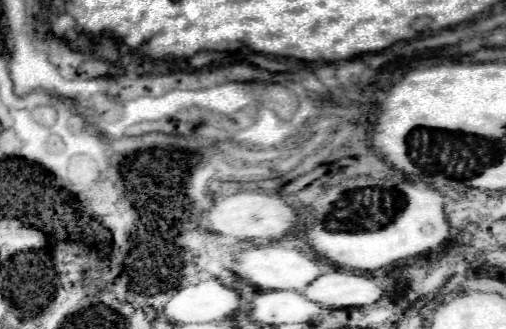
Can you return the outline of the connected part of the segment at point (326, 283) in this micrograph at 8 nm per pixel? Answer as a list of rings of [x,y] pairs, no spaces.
[[[334,270],[316,278],[306,290],[306,298],[318,302],[320,306],[336,308],[356,308],[374,304],[384,296],[384,288],[376,284],[376,278],[360,276],[344,270]]]

